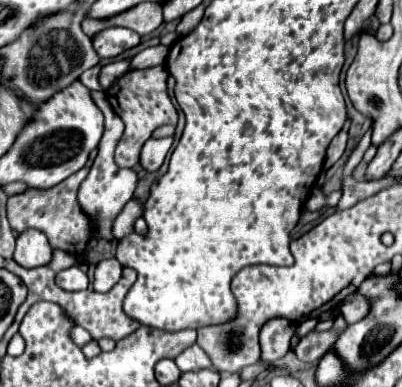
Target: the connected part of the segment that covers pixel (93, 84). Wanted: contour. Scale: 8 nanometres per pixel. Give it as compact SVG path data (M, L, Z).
M96 65L96 69L88 69L80 75L80 81L88 87L88 89L100 89L98 85L98 73L100 73L100 67Z

